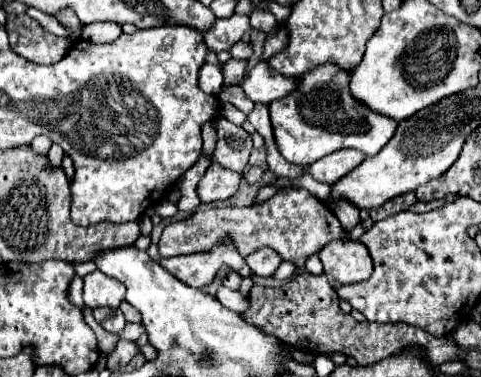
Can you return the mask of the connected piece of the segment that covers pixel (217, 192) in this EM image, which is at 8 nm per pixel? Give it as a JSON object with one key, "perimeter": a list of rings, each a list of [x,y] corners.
{"perimeter":[[[211,161],[209,169],[201,177],[197,185],[197,193],[201,203],[213,203],[221,199],[229,199],[237,193],[237,187],[241,183],[241,173],[233,173]]]}

